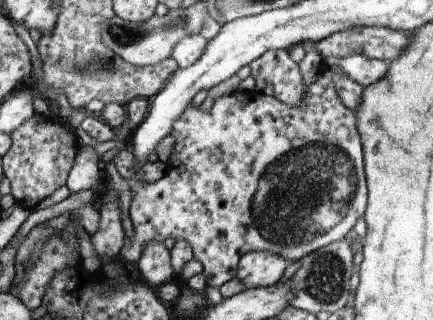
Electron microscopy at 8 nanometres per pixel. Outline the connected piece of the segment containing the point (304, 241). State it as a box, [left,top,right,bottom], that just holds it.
[119,73,368,288]

